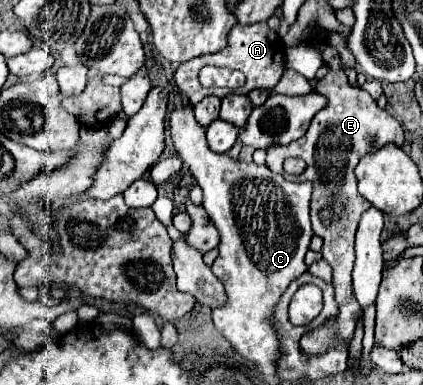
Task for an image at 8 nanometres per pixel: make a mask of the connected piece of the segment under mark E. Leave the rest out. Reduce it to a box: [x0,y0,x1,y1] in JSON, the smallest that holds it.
[267,29,403,357]

